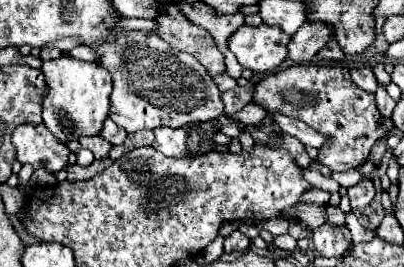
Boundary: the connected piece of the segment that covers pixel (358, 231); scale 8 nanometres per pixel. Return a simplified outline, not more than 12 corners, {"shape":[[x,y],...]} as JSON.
{"shape":[[345,214],[345,222],[353,234],[353,244],[369,242],[375,232],[365,230],[353,216]]}

